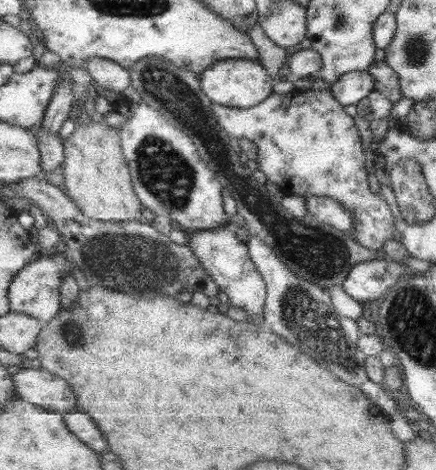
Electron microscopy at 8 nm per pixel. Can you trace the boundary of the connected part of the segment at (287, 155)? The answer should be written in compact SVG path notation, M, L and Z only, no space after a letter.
M329 88L312 90L294 89L286 94L276 93L265 99L256 107L246 109L226 107L218 103L212 105L212 112L216 114L218 122L230 132L234 139L249 139L258 147L259 168L269 181L277 184L285 196L326 197L333 199L344 207L354 219L352 228L353 241L370 252L382 252L387 240L393 239L396 233L395 218L389 209L385 198L370 190L368 171L366 170L366 156L362 147L362 138L353 122Z

